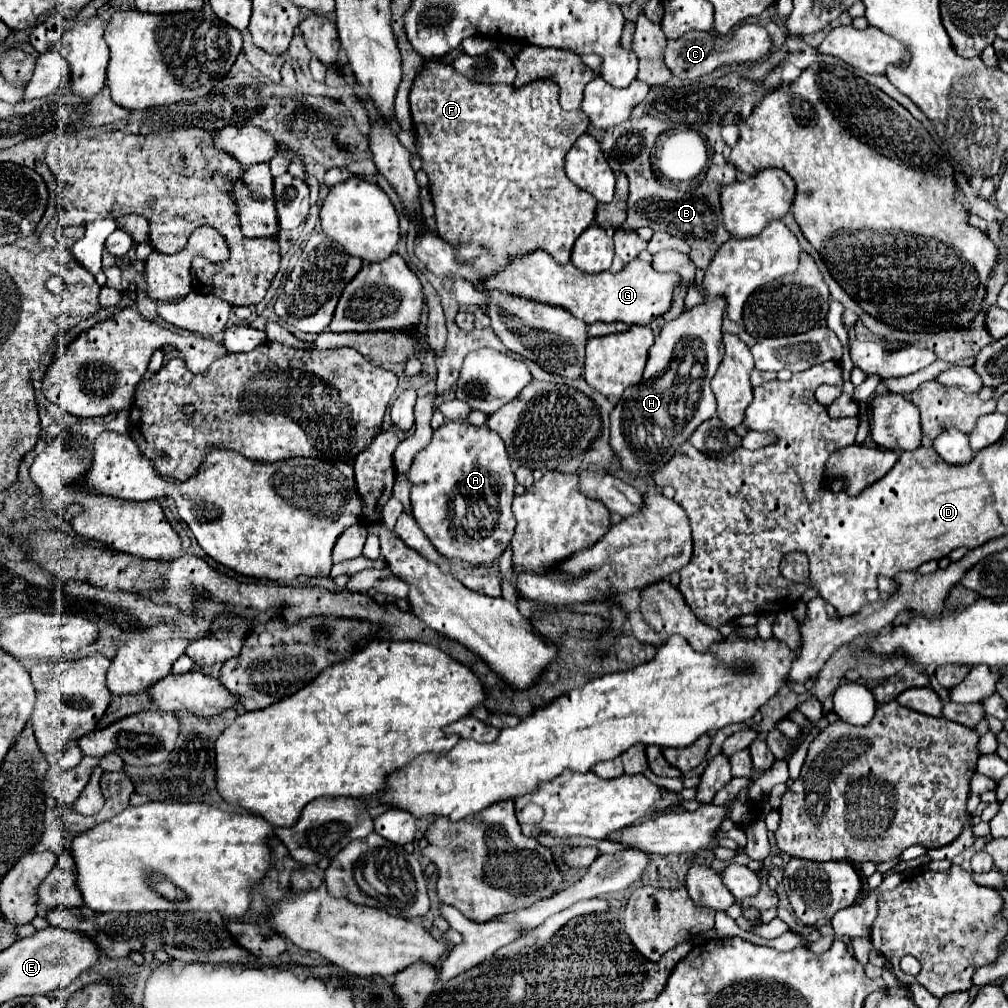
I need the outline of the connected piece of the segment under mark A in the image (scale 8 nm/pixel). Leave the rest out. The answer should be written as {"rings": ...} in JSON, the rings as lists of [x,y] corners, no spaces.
{"rings":[[[445,421],[433,431],[431,443],[415,455],[407,479],[413,485],[413,517],[441,555],[467,561],[469,565],[493,565],[501,557],[515,531],[515,519],[511,513],[515,475],[501,437],[497,437],[495,431],[489,431],[485,425],[477,427],[471,423]]]}

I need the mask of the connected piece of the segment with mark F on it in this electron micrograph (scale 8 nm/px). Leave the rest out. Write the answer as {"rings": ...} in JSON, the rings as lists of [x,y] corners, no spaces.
{"rings":[[[427,61],[427,67],[423,67],[421,77],[415,79],[413,83],[413,91],[409,97],[411,103],[411,115],[413,115],[413,123],[415,123],[415,135],[417,135],[417,151],[423,159],[423,171],[429,177],[429,191],[433,197],[433,205],[435,205],[435,227],[437,227],[437,235],[447,241],[449,245],[457,247],[457,259],[463,265],[473,267],[479,277],[483,279],[485,275],[489,277],[491,271],[505,267],[513,261],[513,257],[517,255],[525,255],[525,253],[533,253],[535,249],[547,251],[559,265],[567,265],[571,261],[571,249],[573,243],[577,241],[577,237],[595,221],[595,207],[597,207],[597,199],[593,195],[589,195],[587,191],[579,189],[567,175],[565,175],[565,155],[567,151],[573,147],[573,143],[577,141],[579,135],[583,135],[589,127],[589,117],[579,109],[579,111],[563,111],[559,105],[559,91],[557,85],[549,79],[537,79],[537,83],[527,83],[525,87],[513,87],[513,85],[479,85],[473,83],[471,79],[465,79],[463,75],[457,75],[453,71],[451,63],[445,61]]]}

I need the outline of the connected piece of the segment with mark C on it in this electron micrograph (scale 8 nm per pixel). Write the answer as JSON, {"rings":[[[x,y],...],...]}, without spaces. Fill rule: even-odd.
{"rings":[[[753,23],[741,25],[735,31],[735,35],[729,39],[721,39],[717,35],[703,33],[703,31],[689,31],[683,37],[679,37],[677,41],[667,41],[665,65],[679,79],[697,79],[701,75],[713,73],[723,63],[755,61],[755,59],[767,55],[769,49],[771,49],[771,37],[767,35],[765,29],[761,29],[761,25],[753,25]]]}

